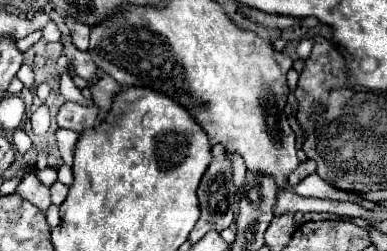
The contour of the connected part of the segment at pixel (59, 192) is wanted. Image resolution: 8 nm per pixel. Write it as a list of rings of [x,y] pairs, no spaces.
[[[55,181],[51,185],[51,201],[53,201],[53,205],[61,205],[65,201],[65,197],[67,197],[67,191],[69,191],[67,185],[63,185],[61,181]]]

